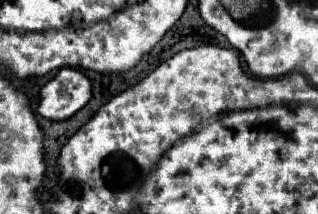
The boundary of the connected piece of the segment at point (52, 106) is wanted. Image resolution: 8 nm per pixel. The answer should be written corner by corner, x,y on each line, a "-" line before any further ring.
61,69
39,91
37,113
49,121
71,119
91,99
91,81
77,69

